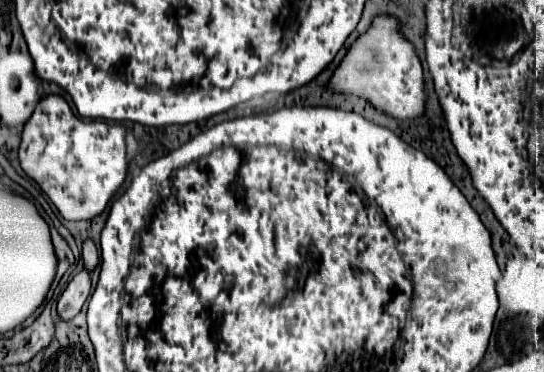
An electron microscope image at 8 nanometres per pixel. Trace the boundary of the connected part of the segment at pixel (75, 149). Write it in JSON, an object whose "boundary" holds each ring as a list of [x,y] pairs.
{"boundary":[[[47,95],[25,123],[19,163],[21,169],[39,183],[53,205],[67,221],[89,221],[101,215],[127,177],[127,127],[109,125],[107,121],[79,119],[71,113],[61,95]]]}

